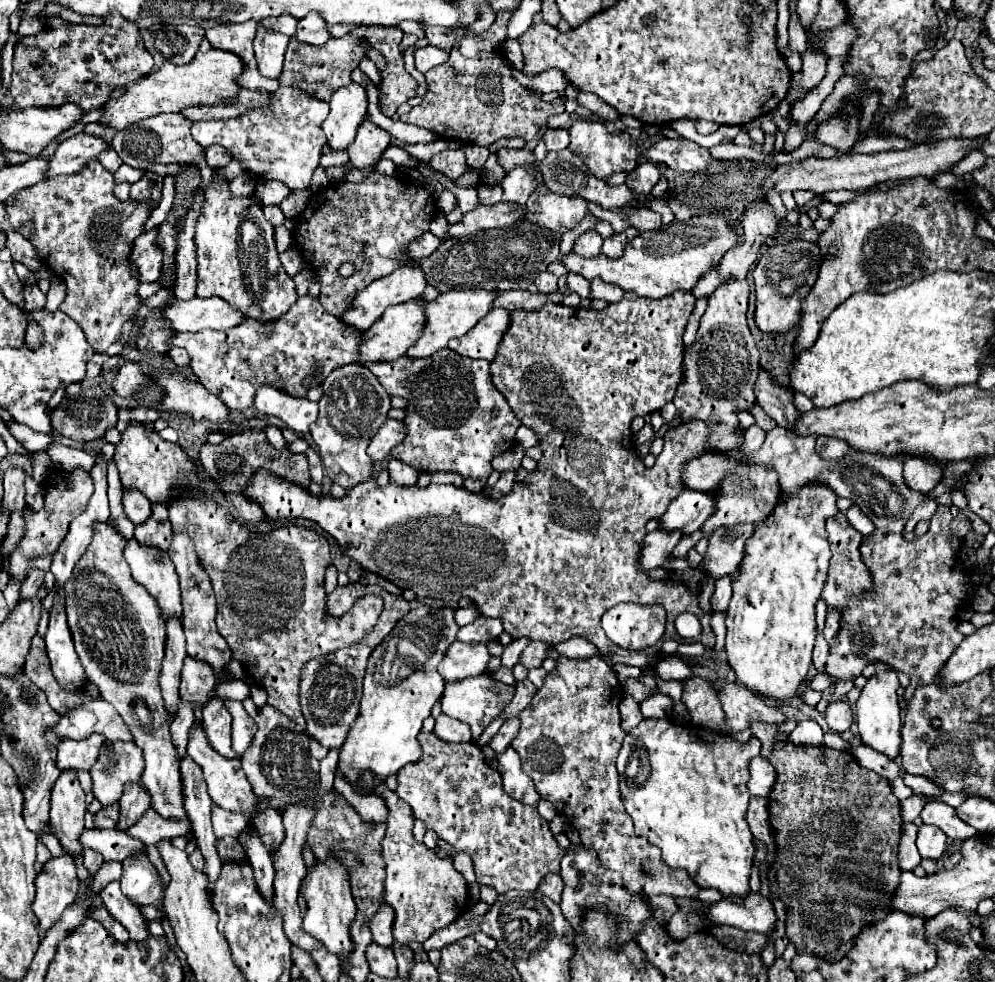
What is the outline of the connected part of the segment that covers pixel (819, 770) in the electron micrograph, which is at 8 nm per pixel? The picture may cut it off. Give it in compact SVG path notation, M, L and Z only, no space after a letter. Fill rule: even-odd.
M780 742L768 760L776 768L776 782L768 796L768 810L778 848L778 888L792 896L786 936L796 944L798 952L812 952L826 960L840 960L850 952L854 936L864 924L882 920L890 912L890 896L900 884L900 868L896 864L902 834L900 800L892 794L886 778L860 768L850 752Z

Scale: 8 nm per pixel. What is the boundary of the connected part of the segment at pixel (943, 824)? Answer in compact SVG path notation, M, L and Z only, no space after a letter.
M930 802L924 806L922 814L920 814L924 824L932 824L938 826L942 832L946 832L946 836L954 838L954 840L968 840L972 836L976 836L976 830L970 828L970 824L966 824L952 806L944 804L944 802Z

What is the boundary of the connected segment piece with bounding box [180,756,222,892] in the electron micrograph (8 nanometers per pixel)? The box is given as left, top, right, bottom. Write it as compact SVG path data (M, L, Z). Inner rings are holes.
M190 756L182 758L180 770L182 770L182 784L184 784L184 800L186 800L184 808L192 822L198 848L202 850L202 854L206 858L204 874L210 878L208 888L212 892L214 882L220 874L220 866L222 866L222 860L214 848L216 836L212 832L212 822L210 822L210 812L212 812L214 802L210 800L206 780L202 780L202 768L198 768L198 764L194 764L190 760Z

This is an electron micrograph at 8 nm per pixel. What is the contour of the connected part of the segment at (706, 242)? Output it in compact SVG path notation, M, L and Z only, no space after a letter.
M694 216L684 222L670 222L654 232L638 234L624 250L620 258L608 258L606 254L598 254L594 258L578 256L570 252L564 256L564 266L568 272L582 274L588 280L602 278L602 282L616 284L624 290L636 292L638 296L662 298L672 294L674 290L692 290L698 278L710 268L710 264L718 262L726 250L736 244L736 234L728 226L726 218L720 216Z

